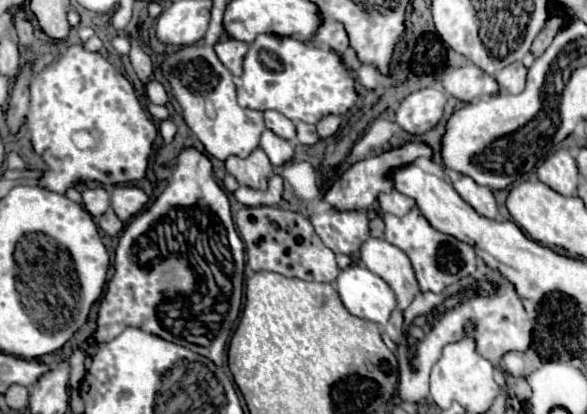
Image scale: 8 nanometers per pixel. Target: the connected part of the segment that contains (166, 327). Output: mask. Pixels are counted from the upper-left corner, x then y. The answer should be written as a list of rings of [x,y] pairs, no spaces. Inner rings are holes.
[[[186,148],[178,156],[178,164],[168,178],[166,190],[148,210],[140,212],[124,228],[118,240],[114,276],[108,282],[106,294],[98,308],[98,330],[94,334],[96,344],[110,342],[124,328],[136,326],[174,344],[182,344],[184,348],[190,348],[220,366],[226,342],[240,314],[242,282],[244,244],[232,222],[230,200],[212,178],[210,160],[194,148]]]

